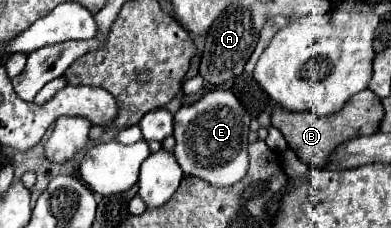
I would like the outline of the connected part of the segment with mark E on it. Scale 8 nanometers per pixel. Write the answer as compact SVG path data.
M211 90L195 104L181 106L175 114L175 158L185 174L197 176L217 188L227 188L239 182L249 168L247 134L251 116L245 112L233 92Z

